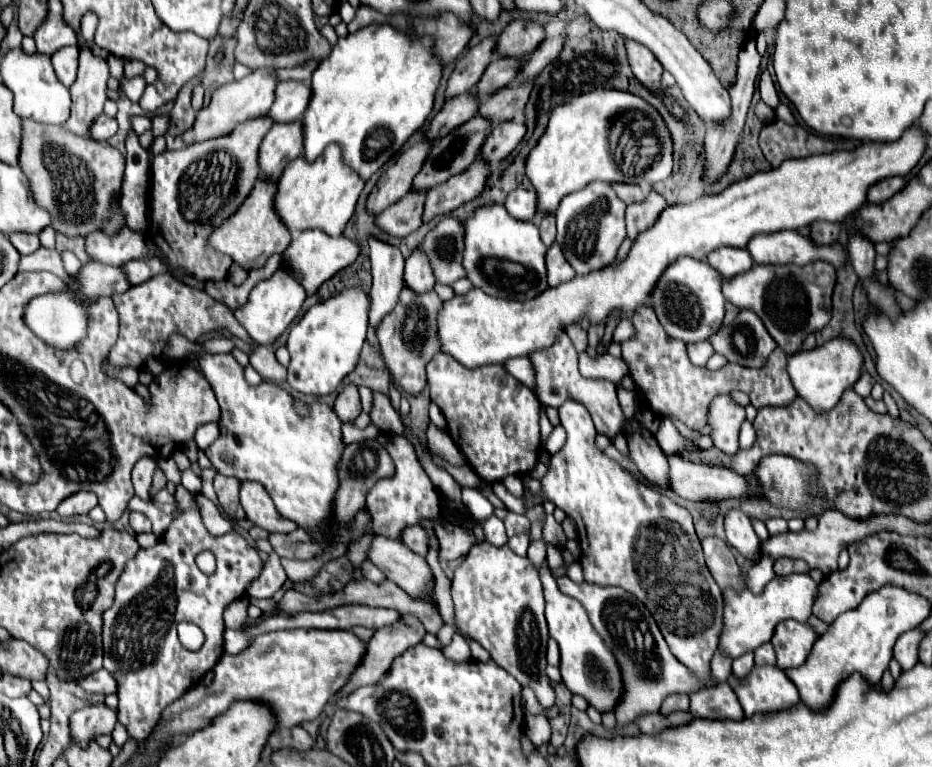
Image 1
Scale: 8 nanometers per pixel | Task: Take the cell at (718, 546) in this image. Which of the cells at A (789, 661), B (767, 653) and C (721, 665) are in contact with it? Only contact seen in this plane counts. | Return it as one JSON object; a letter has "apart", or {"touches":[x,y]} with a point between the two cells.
{"A":"apart","B":"apart","C":"apart"}

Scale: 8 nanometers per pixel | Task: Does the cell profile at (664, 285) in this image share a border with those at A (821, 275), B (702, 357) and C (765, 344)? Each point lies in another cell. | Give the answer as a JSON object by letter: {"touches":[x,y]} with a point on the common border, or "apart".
{"A":{"touches":[721,291]},"B":{"touches":[696,341]},"C":{"touches":[714,333]}}

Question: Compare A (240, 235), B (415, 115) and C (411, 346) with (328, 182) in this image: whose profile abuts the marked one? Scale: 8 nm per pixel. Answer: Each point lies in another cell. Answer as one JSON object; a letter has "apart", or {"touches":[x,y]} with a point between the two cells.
{"A":{"touches":[276,211]},"B":{"touches":[343,157]},"C":"apart"}

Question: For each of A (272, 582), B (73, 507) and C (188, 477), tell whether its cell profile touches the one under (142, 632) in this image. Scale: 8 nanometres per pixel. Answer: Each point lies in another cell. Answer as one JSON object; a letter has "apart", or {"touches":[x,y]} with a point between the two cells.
{"A":{"touches":[254,579]},"B":"apart","C":{"touches":[187,489]}}

